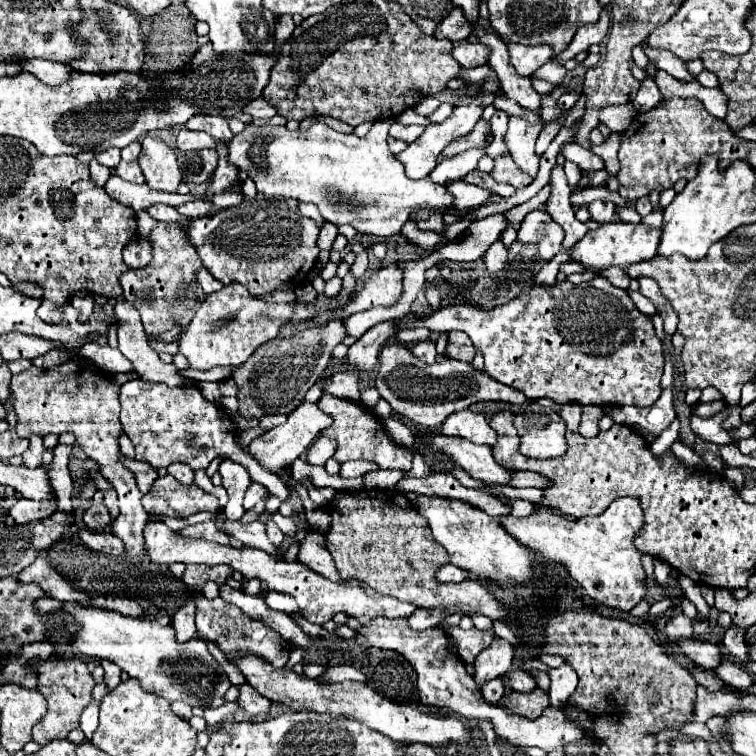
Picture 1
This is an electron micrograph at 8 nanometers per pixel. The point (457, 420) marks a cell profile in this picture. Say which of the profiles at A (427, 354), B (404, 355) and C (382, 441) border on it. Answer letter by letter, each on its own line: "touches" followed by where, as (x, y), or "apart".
A: apart
B: touches (451, 413)
C: apart

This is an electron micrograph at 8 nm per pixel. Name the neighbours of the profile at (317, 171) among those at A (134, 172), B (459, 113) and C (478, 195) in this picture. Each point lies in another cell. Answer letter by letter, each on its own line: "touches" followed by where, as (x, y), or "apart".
A: apart
B: touches (406, 172)
C: touches (450, 195)

